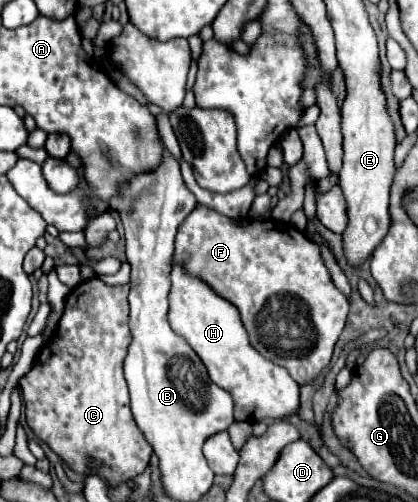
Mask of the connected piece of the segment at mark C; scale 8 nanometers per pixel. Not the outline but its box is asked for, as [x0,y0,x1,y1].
[19,277,151,485]

